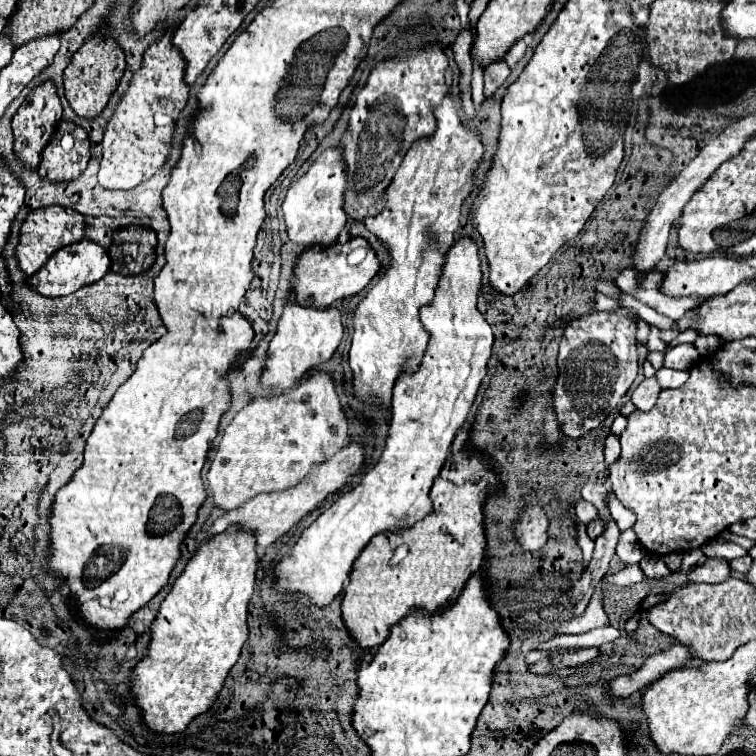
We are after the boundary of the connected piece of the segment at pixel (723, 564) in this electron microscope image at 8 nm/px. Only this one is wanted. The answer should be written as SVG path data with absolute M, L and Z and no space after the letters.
M707 559L703 565L697 565L689 571L691 583L721 583L731 573L729 563L725 559Z

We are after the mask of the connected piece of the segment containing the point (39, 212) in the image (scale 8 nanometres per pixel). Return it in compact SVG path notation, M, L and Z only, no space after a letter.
M55 205L35 209L27 215L19 231L19 245L15 247L19 269L25 271L25 275L33 275L39 267L43 267L43 263L47 263L47 259L51 257L51 251L57 251L59 247L65 247L67 243L73 243L73 241L77 243L79 239L83 239L83 219L79 219L75 211L65 207L55 207Z

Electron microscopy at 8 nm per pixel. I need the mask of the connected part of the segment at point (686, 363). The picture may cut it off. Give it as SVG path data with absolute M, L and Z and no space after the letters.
M677 345L665 353L665 367L677 371L689 371L697 365L699 353L693 345Z

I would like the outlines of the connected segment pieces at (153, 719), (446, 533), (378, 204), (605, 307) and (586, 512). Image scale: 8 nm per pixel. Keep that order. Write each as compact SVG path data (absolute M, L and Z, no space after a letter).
M231 527L231 531L203 543L161 603L161 609L151 623L151 641L147 645L147 653L133 667L129 679L129 691L135 699L135 707L141 709L143 723L149 727L149 731L161 735L185 731L197 715L205 713L215 703L219 691L223 689L225 677L233 663L239 659L241 647L247 641L249 633L247 605L253 595L257 571L253 541L255 537L251 537L249 533Z
M467 449L451 455L453 469L447 465L441 469L435 485L431 489L433 513L415 523L411 531L403 531L403 535L377 535L359 555L355 567L351 571L351 581L345 587L345 595L341 601L341 617L353 639L355 647L367 655L373 647L379 647L389 637L391 625L399 623L415 609L423 609L427 613L441 613L443 607L451 607L461 595L467 579L481 569L483 551L485 551L485 531L483 531L483 503L487 493L493 489L501 489L493 469L489 467L489 459L483 455L467 457Z
M441 45L425 47L409 57L377 63L367 85L357 93L349 115L349 135L343 143L343 157L347 165L345 211L349 219L363 221L385 209L383 191L389 187L395 171L401 165L409 147L435 133L433 109L447 95L447 57Z
M597 293L594 298L594 305L599 311L615 311L621 308L617 300L609 298L602 293Z
M579 499L577 505L575 505L575 511L577 511L577 517L583 521L583 523L589 523L597 517L597 509L593 503L585 501L585 499Z

